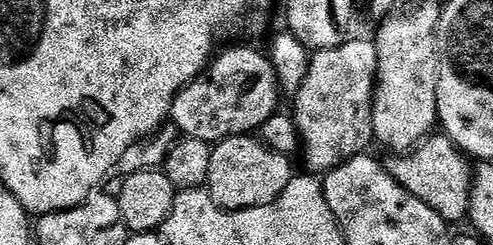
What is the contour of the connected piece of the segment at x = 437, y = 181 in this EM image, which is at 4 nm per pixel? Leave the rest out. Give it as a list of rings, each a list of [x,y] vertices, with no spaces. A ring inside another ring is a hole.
[[[430,135],[413,152],[389,155],[386,158],[383,161],[385,170],[392,175],[395,183],[411,191],[415,199],[423,199],[423,203],[427,203],[427,207],[431,207],[431,211],[435,211],[444,221],[456,223],[468,218],[474,166],[451,138]]]

